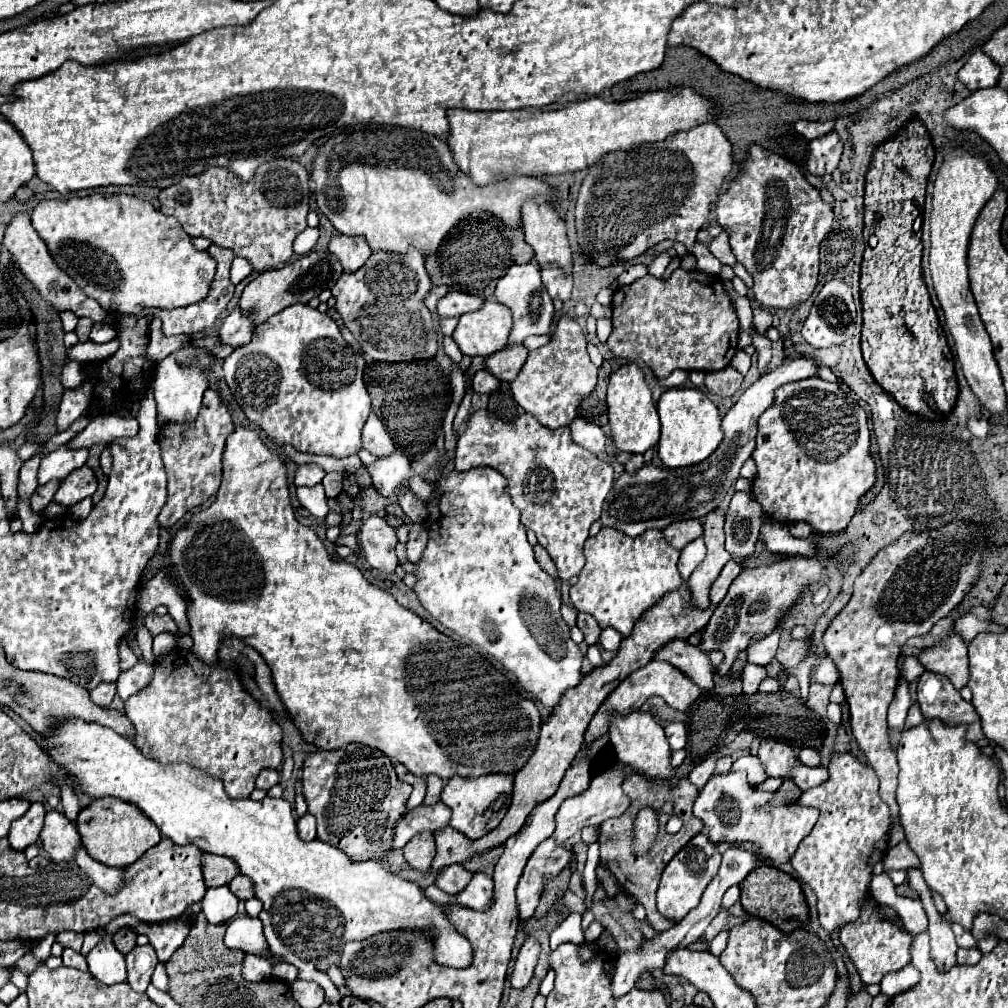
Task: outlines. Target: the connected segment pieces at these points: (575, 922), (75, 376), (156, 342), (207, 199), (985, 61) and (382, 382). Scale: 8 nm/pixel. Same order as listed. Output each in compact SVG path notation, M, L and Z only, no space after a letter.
M569 914L553 932L551 932L551 950L555 950L563 942L583 944L583 930L581 930L581 914Z
M67 358L65 364L61 366L61 384L63 384L65 388L79 388L79 386L83 384L83 374L81 374L83 366L85 366L85 364Z
M155 318L151 322L151 342L149 342L149 348L147 348L147 358L151 358L153 362L159 362L161 358L179 350L187 342L189 342L189 336L171 336L171 338L163 336L161 320Z
M277 158L261 164L249 182L239 180L227 168L207 168L199 176L185 176L159 194L161 212L181 220L189 236L211 238L231 248L235 256L247 258L253 270L265 272L291 260L293 240L307 228L309 174L291 160Z
M977 50L967 60L967 64L959 70L959 80L965 82L971 92L997 86L999 76L1001 76L1001 68L981 50Z
M435 360L425 362L369 362L365 366L365 384L371 396L373 412L381 418L395 446L407 458L425 454L441 434L445 412L451 404L451 384Z

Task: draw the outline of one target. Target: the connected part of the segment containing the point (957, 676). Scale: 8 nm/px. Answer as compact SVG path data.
M955 630L933 646L923 648L917 660L925 666L925 670L945 674L957 690L961 690L969 682L967 642Z

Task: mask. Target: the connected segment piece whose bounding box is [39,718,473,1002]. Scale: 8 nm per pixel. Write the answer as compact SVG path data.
M49 718L47 728L49 732L43 734L39 748L65 772L69 782L73 782L75 778L87 796L91 798L117 796L129 800L137 804L157 824L163 836L175 840L177 844L193 844L203 852L235 860L239 872L251 878L255 898L263 902L263 912L259 914L259 920L263 924L263 934L269 944L269 950L275 952L275 956L283 958L285 962L297 966L299 980L315 980L325 990L327 1000L339 1002L341 994L337 986L329 980L329 976L317 970L315 966L317 958L327 956L331 952L339 952L349 940L365 940L379 932L391 932L391 930L423 932L427 938L431 938L433 960L441 966L469 968L469 964L473 962L471 942L455 930L445 910L439 904L431 902L415 882L401 878L399 874L391 872L377 860L353 862L343 850L335 848L333 844L321 842L317 838L311 842L301 840L297 836L291 804L287 800L283 798L275 800L269 796L265 796L261 801L250 798L229 798L219 778L213 778L211 774L201 772L199 768L193 768L187 762L161 764L155 758L141 754L131 740L119 736L115 730L105 728L101 724L91 724L79 718L63 718L63 720Z

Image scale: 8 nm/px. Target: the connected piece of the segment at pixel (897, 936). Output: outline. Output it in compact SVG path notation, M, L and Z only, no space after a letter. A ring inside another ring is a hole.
M869 896L867 900L861 902L859 918L841 928L841 942L847 948L847 954L853 960L863 984L879 984L885 974L897 972L911 962L909 948L911 948L913 936L903 928L899 928L897 924L893 924L891 920L883 918L877 906L879 904Z

